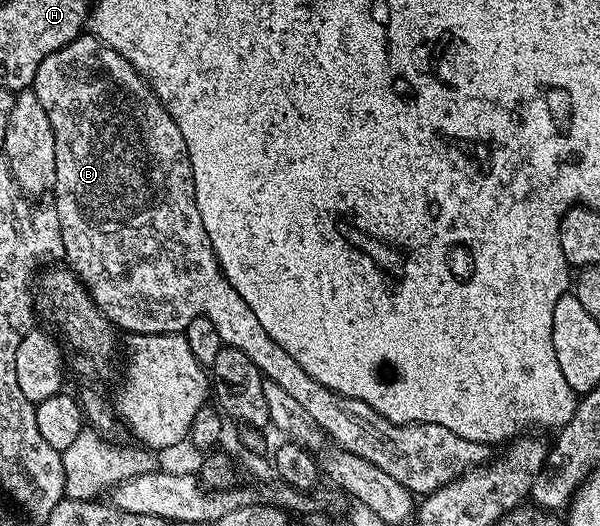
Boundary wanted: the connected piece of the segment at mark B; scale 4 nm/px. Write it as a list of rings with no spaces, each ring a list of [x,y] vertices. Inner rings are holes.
[[[90,34],[81,35],[73,42],[66,44],[61,50],[49,54],[49,58],[45,58],[45,62],[41,62],[41,66],[37,66],[33,90],[37,94],[37,102],[41,102],[41,110],[45,110],[45,114],[49,114],[49,126],[53,126],[53,138],[55,139],[55,187],[53,189],[55,201],[53,201],[53,207],[61,226],[61,238],[65,242],[66,267],[79,277],[93,298],[93,302],[101,310],[101,314],[105,318],[109,318],[109,322],[114,324],[116,329],[123,331],[124,328],[127,334],[149,336],[183,334],[186,333],[189,322],[193,322],[198,316],[204,316],[206,320],[217,326],[217,334],[221,334],[226,347],[236,348],[249,354],[249,358],[253,358],[253,362],[261,369],[264,377],[277,382],[277,386],[281,386],[281,390],[286,390],[301,405],[301,410],[305,410],[305,414],[309,414],[309,418],[315,420],[316,426],[327,436],[329,434],[335,439],[332,441],[338,447],[365,458],[365,462],[371,462],[373,466],[377,466],[377,470],[385,470],[385,474],[389,474],[389,478],[397,478],[397,482],[401,482],[401,486],[405,486],[416,497],[427,497],[431,492],[437,491],[438,488],[452,483],[459,476],[463,476],[471,468],[486,465],[492,459],[492,449],[488,445],[469,442],[465,438],[453,434],[453,430],[445,430],[445,426],[394,424],[386,420],[377,410],[369,407],[363,400],[350,400],[348,396],[337,395],[333,390],[321,386],[321,382],[317,382],[309,374],[305,374],[305,370],[301,370],[301,366],[297,366],[297,362],[291,355],[281,346],[277,346],[277,342],[273,342],[273,338],[269,338],[269,334],[265,334],[265,330],[261,326],[261,322],[257,322],[257,316],[253,314],[253,310],[249,310],[249,306],[241,298],[241,294],[237,294],[235,287],[225,278],[225,274],[219,268],[219,260],[215,257],[215,251],[209,242],[209,234],[205,234],[205,226],[201,222],[201,214],[197,210],[191,159],[187,153],[185,138],[181,138],[181,130],[177,130],[177,122],[173,122],[171,115],[167,113],[161,101],[156,98],[155,93],[151,90],[151,85],[139,75],[139,71],[120,52],[114,52],[108,44],[102,44]]]

